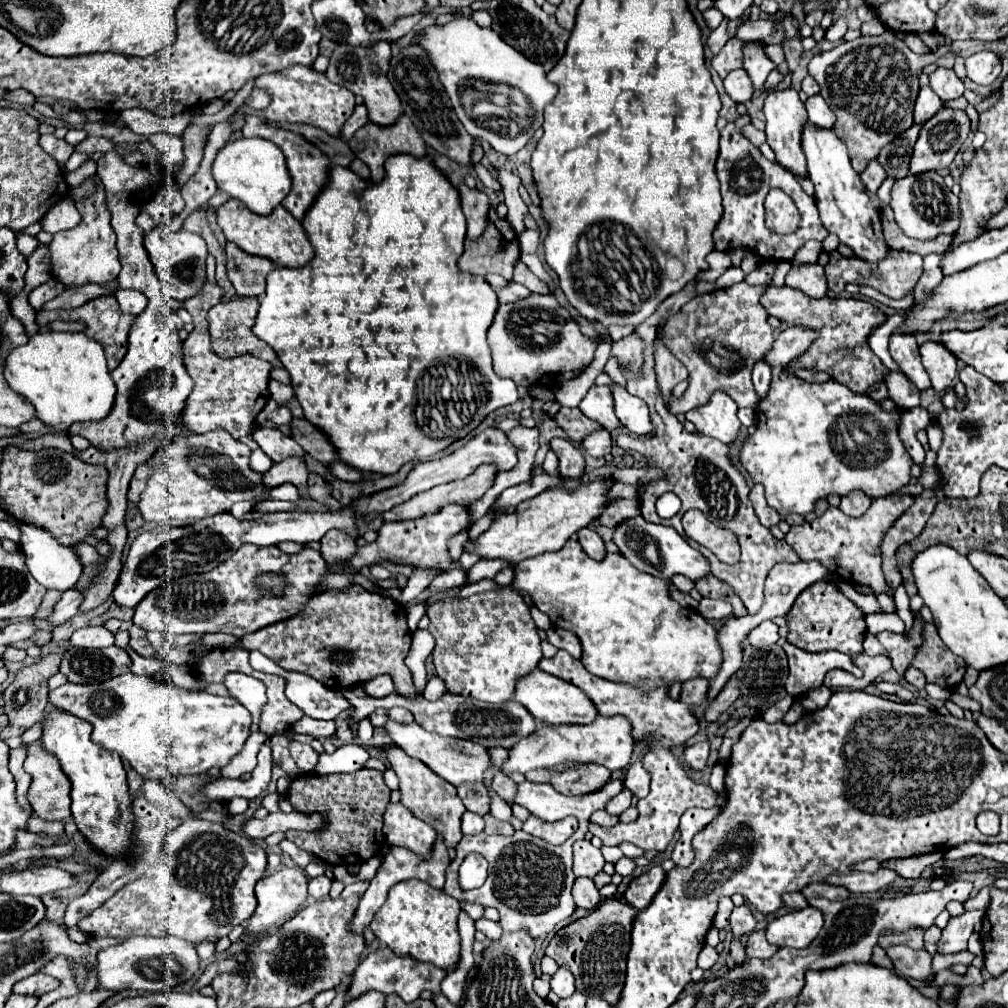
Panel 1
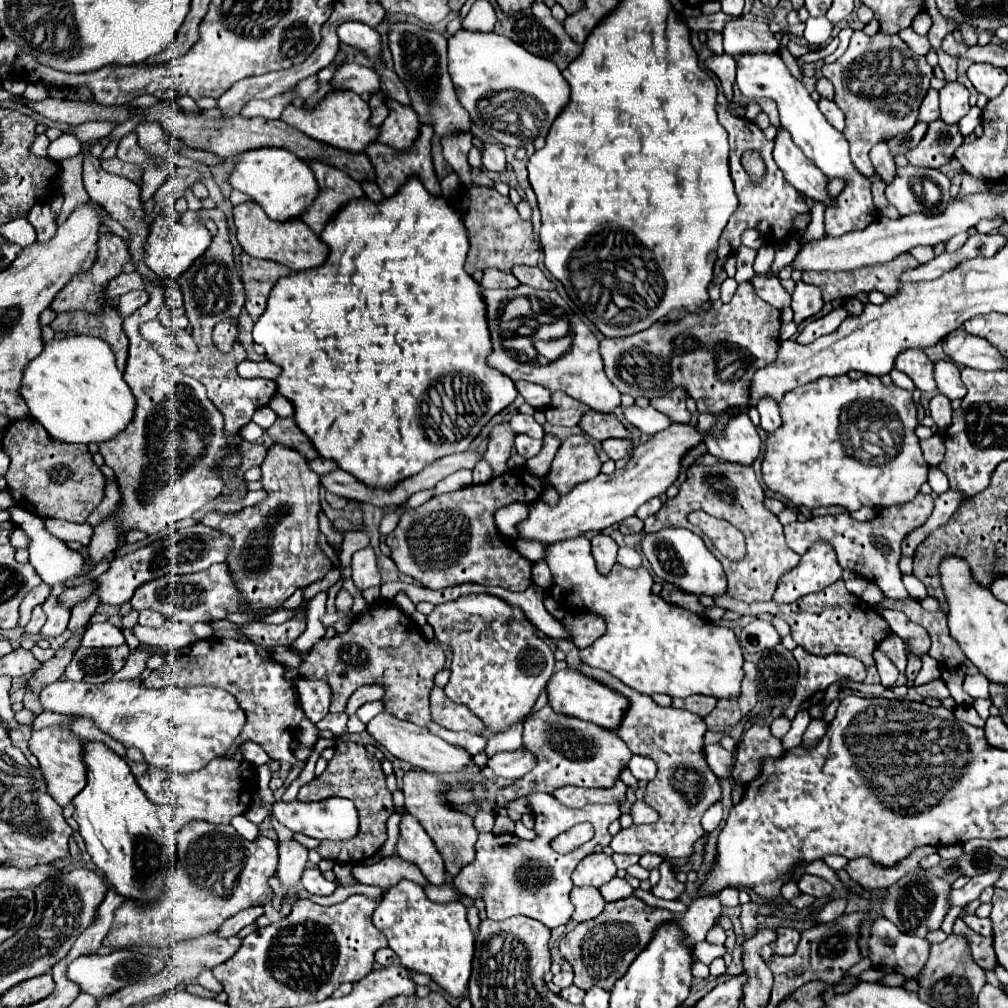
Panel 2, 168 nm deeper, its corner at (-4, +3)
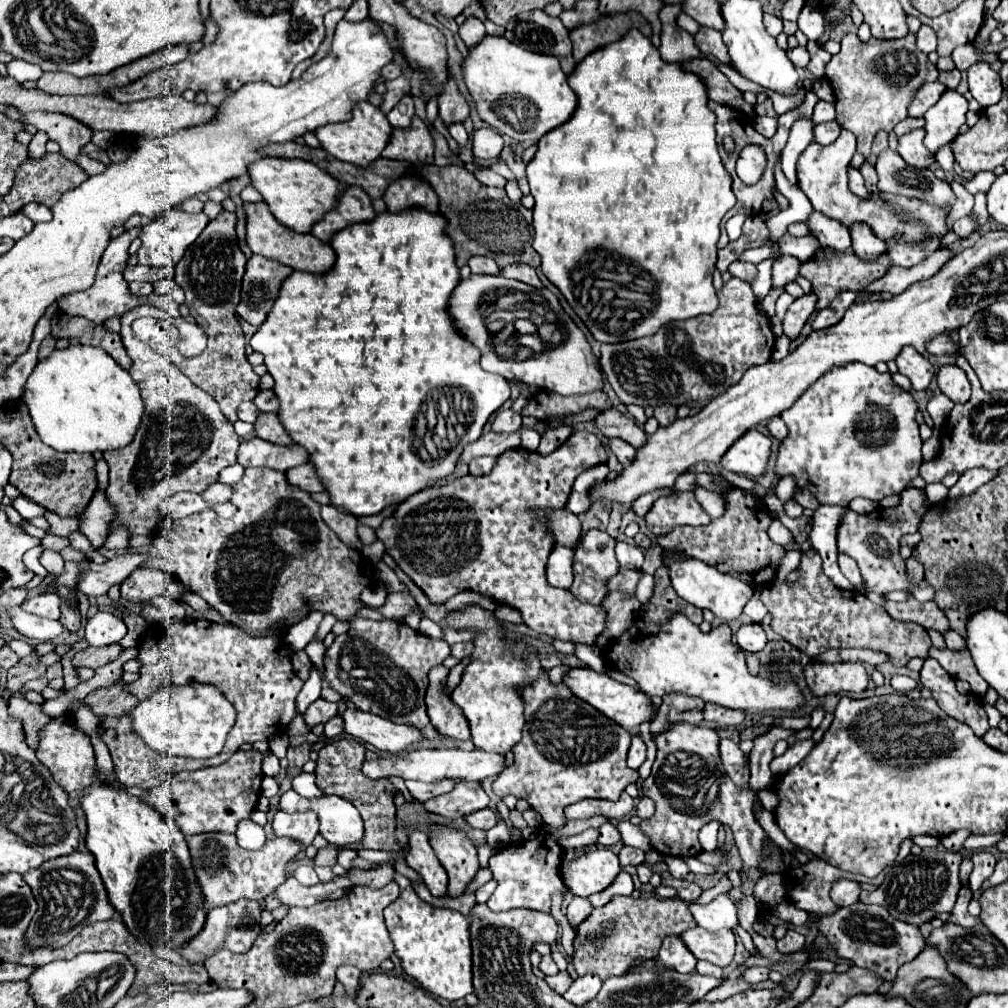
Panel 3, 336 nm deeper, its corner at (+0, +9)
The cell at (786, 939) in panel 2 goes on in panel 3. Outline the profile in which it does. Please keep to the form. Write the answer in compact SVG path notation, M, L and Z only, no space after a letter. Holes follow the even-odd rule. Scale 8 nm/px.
M787 929L787 933L777 941L777 949L781 949L781 953L795 953L803 945L805 945L805 937L795 929Z

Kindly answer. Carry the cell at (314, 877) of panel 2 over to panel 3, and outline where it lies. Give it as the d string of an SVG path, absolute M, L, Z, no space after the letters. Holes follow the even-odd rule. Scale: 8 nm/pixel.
M309 863L299 865L299 867L295 869L293 877L295 877L295 879L301 883L301 885L315 885L315 883L319 881L319 877L317 877L317 873L315 873L313 865L309 865Z

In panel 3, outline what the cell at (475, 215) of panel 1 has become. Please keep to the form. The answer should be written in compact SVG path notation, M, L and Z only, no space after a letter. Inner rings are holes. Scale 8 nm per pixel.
M449 77L443 93L439 95L439 117L449 127L451 123L463 123L469 117L469 107L465 97L459 93L455 81Z

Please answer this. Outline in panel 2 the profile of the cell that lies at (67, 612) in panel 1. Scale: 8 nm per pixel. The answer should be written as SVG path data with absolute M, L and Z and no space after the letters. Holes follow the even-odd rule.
M49 597L45 601L45 613L47 613L47 623L43 625L41 635L43 637L57 637L67 629L69 623L69 611L65 611L65 607L61 607L61 603L57 605L53 599L57 597Z

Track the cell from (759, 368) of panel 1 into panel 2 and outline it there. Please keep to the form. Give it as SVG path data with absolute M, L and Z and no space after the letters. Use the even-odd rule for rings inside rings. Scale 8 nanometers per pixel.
M761 399L761 403L757 405L757 411L761 415L761 429L763 431L773 433L777 427L781 427L779 407L777 407L777 403L773 403L773 399Z

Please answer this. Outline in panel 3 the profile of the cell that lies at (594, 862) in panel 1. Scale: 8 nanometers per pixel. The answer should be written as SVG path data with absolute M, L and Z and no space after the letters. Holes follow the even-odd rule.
M597 849L589 855L583 855L573 861L563 861L561 875L565 885L581 897L603 891L615 875L621 871L619 859L611 849Z

